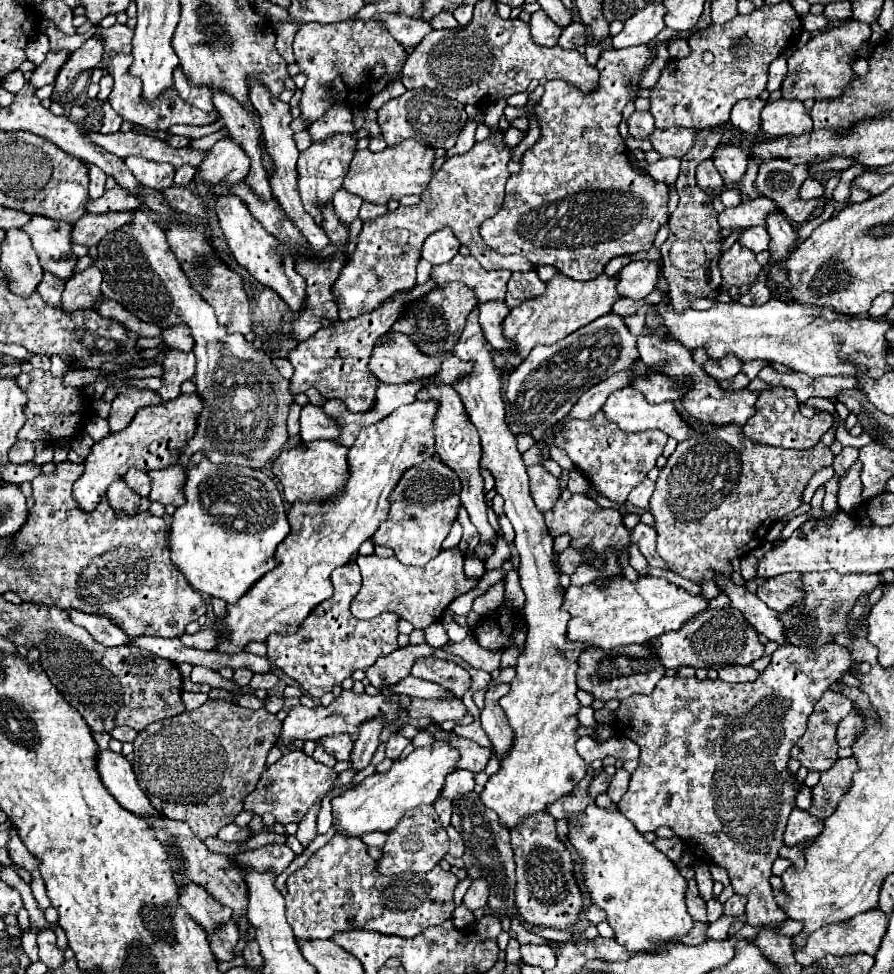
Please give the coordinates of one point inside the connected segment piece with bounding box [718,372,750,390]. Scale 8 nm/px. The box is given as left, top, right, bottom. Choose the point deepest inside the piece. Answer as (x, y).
(739, 382)

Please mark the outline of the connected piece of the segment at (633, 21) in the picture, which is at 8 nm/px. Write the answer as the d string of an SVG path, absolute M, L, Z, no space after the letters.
M648 4L644 10L638 10L630 20L624 22L624 30L612 36L612 46L628 48L652 42L664 28L662 16L664 16L664 4Z

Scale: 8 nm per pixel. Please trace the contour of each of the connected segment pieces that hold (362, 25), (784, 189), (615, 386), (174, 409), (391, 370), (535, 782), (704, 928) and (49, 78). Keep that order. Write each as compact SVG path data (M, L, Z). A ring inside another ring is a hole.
M348 18L336 24L302 24L294 38L294 56L296 64L308 76L300 100L302 118L308 126L322 118L332 106L368 104L376 94L372 92L372 86L386 76L398 80L408 58L406 48L396 42L380 22L356 18ZM376 64L382 64L386 68L384 76L372 74Z
M764 160L756 176L756 190L772 198L772 202L786 212L786 216L798 224L808 220L818 208L826 204L824 198L804 202L798 198L798 188L806 180L808 168L804 164L792 164L790 160Z
M624 370L624 372L618 372L616 376L610 376L606 382L600 382L596 386L592 386L588 392L584 392L584 396L580 396L580 400L572 406L570 410L570 416L574 418L590 418L594 416L602 404L606 402L606 398L614 392L614 390L620 390L622 386L628 386L632 380L632 374L630 370Z
M196 392L180 394L174 400L142 408L132 418L128 428L120 432L110 432L106 438L96 442L88 458L84 460L84 474L76 480L72 488L78 508L82 508L84 512L94 512L108 486L116 480L122 480L128 468L140 468L144 472L150 472L178 464L184 444L188 444L188 440L196 434L196 420L200 418L202 408L204 400L200 400Z
M392 332L390 336L382 336L376 348L372 348L368 368L380 382L400 384L432 376L440 370L440 362L438 358L424 356L408 336Z
M474 308L466 320L466 328L460 334L454 354L460 360L472 360L474 372L454 384L460 394L466 412L476 426L482 440L482 460L496 484L496 492L504 498L506 518L512 522L516 538L514 546L520 554L520 584L526 594L524 618L528 622L528 640L522 654L516 660L516 676L510 692L500 698L500 706L514 732L512 748L500 760L500 770L486 782L480 800L486 808L494 810L500 824L508 830L516 828L524 818L538 812L546 812L548 804L558 798L570 796L578 782L586 776L586 762L578 756L574 744L578 740L576 712L580 708L576 698L576 670L578 656L584 644L566 642L566 624L570 614L562 608L562 594L558 592L558 570L554 566L552 536L544 524L544 516L534 506L528 488L528 474L522 456L516 448L516 436L506 428L500 372L494 368L490 356L490 344L484 340L478 324L478 308ZM562 650L564 654L558 654Z
M694 922L694 928L688 932L688 936L680 938L684 944L690 944L690 946L696 946L700 942L704 942L706 938L706 932L708 932L708 926L710 924L700 924L700 922Z
M50 52L46 56L46 60L34 70L28 84L32 84L32 88L42 88L46 84L52 84L58 70L60 70L60 66L66 62L66 58L68 58L68 52L56 52L56 54Z

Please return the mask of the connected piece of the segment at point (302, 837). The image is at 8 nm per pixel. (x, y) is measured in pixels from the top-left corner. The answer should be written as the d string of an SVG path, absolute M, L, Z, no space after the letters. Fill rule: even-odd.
M328 793L324 794L320 800L318 800L318 806L314 806L310 812L308 812L308 816L304 816L304 820L298 824L298 832L296 832L296 838L300 840L300 844L302 844L302 848L306 850L308 846L310 846L310 842L316 838L316 816L318 816L318 812L321 809L322 800L327 796Z

